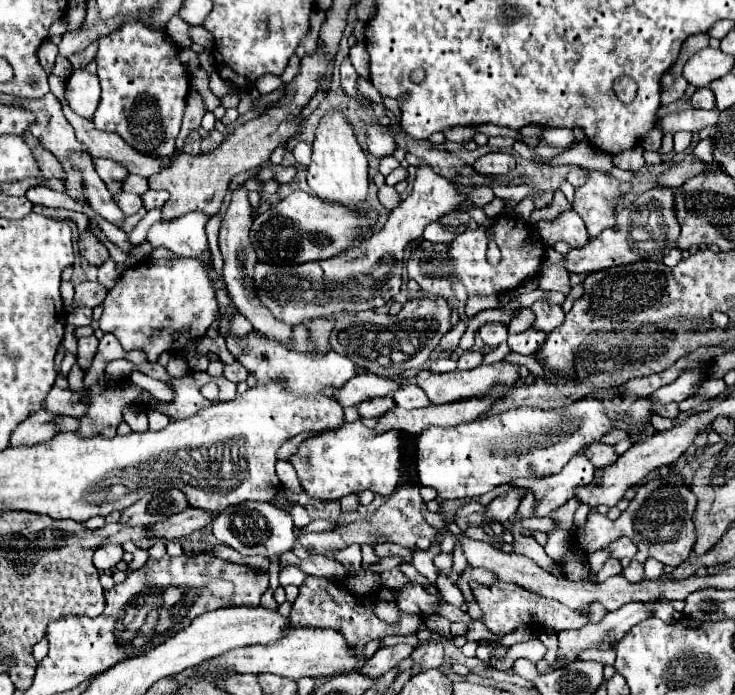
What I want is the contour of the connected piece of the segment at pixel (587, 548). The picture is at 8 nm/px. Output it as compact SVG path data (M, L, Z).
M667 473L665 481L663 481L663 475L659 475L653 481L641 485L637 489L635 499L629 503L627 511L623 511L615 521L607 519L601 513L589 513L587 521L585 521L585 531L583 531L583 543L573 545L573 549L583 553L581 563L589 573L589 577L585 581L597 583L595 573L589 567L587 555L595 553L597 549L607 547L609 543L613 543L613 539L619 539L623 535L631 537L637 543L637 555L631 559L629 567L623 569L623 577L629 579L631 583L637 583L637 581L645 579L643 565L649 557L661 561L663 565L671 565L671 567L681 565L689 557L689 553L693 551L693 545L695 545L695 525L691 521L695 503L697 503L695 495L691 493L691 489L687 485L681 483L681 477L673 475L673 473Z

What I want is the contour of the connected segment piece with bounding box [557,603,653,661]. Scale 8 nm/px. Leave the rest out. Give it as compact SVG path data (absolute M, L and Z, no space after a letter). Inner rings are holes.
M627 603L625 607L607 613L607 617L601 623L587 623L579 629L561 631L559 637L559 649L565 655L567 661L575 661L577 653L583 649L593 649L599 643L617 643L623 639L623 635L643 619L653 617L653 611L645 607L643 603Z

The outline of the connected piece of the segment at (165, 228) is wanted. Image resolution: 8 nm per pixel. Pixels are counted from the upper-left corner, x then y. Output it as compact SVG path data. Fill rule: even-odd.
M187 213L173 221L157 221L149 233L147 241L153 247L167 247L179 257L197 257L207 251L207 259L211 257L207 235L205 235L205 223L209 221L203 213Z

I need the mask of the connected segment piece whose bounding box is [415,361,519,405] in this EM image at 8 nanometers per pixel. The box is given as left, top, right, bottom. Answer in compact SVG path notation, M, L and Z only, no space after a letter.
M493 363L493 365L479 365L475 369L469 369L469 371L451 371L451 373L443 373L443 375L437 375L437 373L431 373L427 369L421 369L415 377L415 383L425 391L425 395L431 399L433 405L443 405L443 403L455 403L455 401L461 401L461 399L467 399L467 397L475 397L475 395L483 395L487 393L491 387L495 387L497 383L503 383L507 387L513 387L517 385L519 381L519 373L517 373L519 365L511 365L511 363Z

